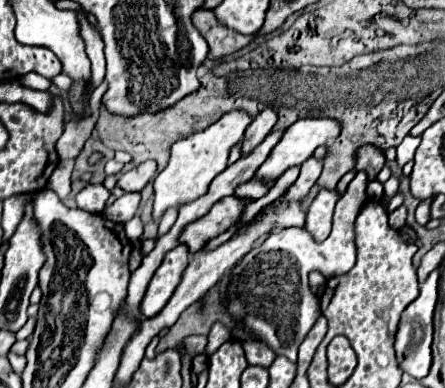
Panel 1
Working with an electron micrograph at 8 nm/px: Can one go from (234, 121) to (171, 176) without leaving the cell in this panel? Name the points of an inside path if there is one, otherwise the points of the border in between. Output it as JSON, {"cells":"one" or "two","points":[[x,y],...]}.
{"cells":"one","points":[[207,158]]}

